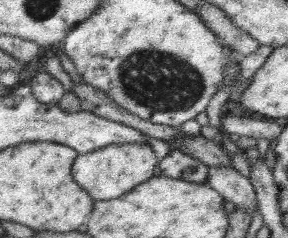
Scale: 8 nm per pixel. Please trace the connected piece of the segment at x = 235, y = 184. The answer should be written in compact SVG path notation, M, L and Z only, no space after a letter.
M208 167L205 181L211 188L215 188L225 201L245 209L249 214L258 210L256 191L250 178L241 175L233 167Z

